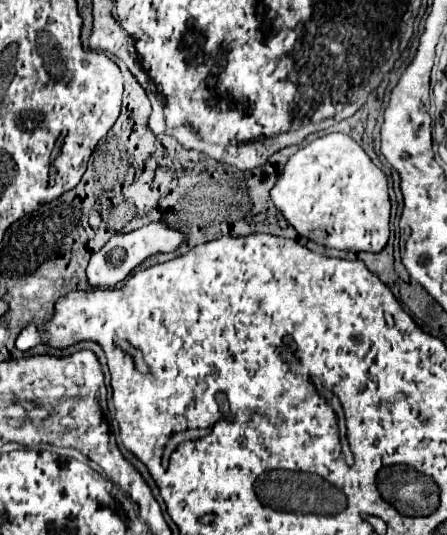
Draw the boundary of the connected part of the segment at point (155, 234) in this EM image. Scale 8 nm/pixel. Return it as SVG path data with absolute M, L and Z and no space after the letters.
M154 223L140 227L130 233L116 233L110 237L110 241L92 255L88 263L88 283L90 287L112 287L114 283L120 283L134 267L138 267L146 257L150 257L152 251L174 251L184 241L184 235L180 231L174 231L166 227L164 223Z

